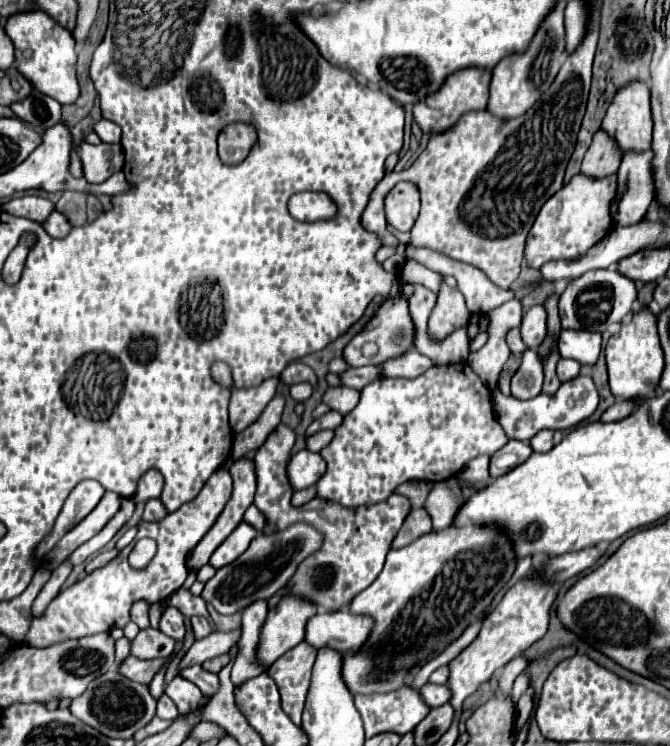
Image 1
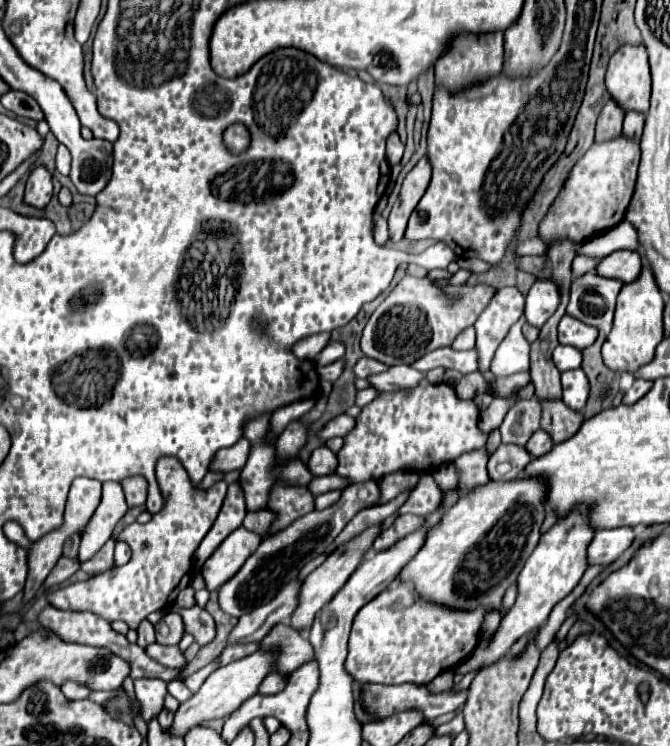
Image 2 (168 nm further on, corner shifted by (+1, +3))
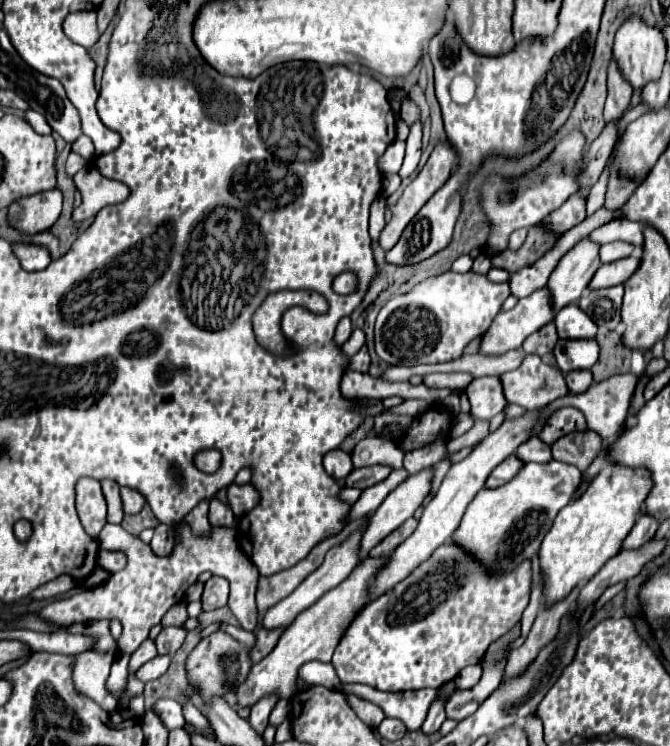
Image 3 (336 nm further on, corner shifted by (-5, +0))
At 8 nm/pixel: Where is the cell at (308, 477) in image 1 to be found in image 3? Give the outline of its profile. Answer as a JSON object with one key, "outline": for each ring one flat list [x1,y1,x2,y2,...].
{"outline":[[341,449,329,451,329,453,323,457,323,467,325,467,327,475,331,475,333,479,345,479,345,477,353,471,351,455,345,453,345,451,341,451]]}

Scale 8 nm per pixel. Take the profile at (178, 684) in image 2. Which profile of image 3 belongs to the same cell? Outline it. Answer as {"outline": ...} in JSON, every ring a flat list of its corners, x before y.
{"outline":[[159,699,153,705,153,711,159,713,159,719,163,719,163,725,167,729,175,729,175,727,183,727,185,719,183,719,183,711,181,711,181,703,175,699]]}

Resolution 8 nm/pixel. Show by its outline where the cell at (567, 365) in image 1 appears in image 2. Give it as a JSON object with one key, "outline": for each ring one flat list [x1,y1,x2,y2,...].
{"outline":[[557,346,553,352,553,362,561,372,567,370,575,370,581,366,581,352,577,348,569,348,569,346]]}

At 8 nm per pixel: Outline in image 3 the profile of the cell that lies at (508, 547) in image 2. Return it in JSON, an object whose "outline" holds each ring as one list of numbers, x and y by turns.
{"outline":[[551,459,547,463,527,463,509,483,499,489,483,489,469,503,453,543,473,553,493,573,511,571,523,559,531,559,543,537,551,529,559,509,563,509,581,483,581,471,569,463]]}

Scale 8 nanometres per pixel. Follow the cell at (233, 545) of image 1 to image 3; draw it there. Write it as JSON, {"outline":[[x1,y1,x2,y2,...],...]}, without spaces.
{"outline":[[211,577,205,583,205,591,201,597,203,603,203,611,213,611,219,607,225,607,229,599,229,583,223,577]]}

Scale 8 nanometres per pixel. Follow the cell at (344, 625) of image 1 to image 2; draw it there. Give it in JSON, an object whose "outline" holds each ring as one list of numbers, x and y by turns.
{"outline":[[393,584,357,612,349,634,345,668,357,682,429,684,437,674,457,666,473,652,487,608,473,612,421,604,409,584]]}

